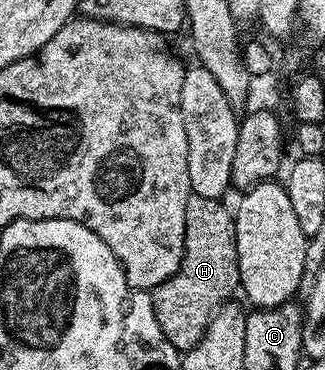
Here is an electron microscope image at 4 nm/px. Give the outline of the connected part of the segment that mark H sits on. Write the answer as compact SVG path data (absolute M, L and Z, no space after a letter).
M192 194L186 201L186 233L184 234L184 252L178 269L162 285L152 288L152 304L154 317L158 317L158 325L162 333L166 333L166 341L174 345L174 349L181 353L194 349L198 341L202 341L202 333L216 316L216 311L223 304L237 294L240 286L240 270L236 252L236 216L227 207L227 202L210 197L198 197Z

